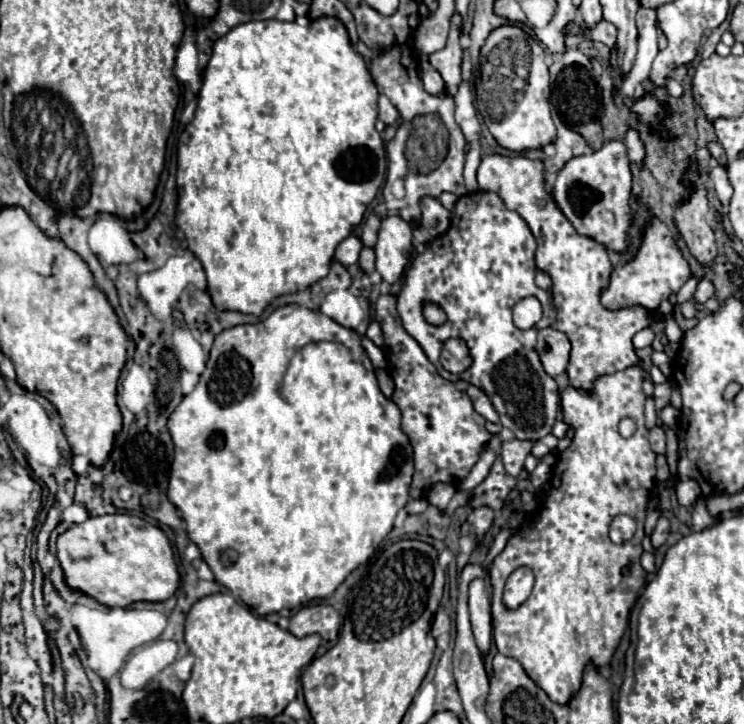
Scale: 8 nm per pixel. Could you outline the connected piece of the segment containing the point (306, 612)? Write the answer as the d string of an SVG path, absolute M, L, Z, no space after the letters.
M329 604L303 606L289 624L289 632L303 638L307 634L319 634L327 648L335 646L339 638L339 612Z

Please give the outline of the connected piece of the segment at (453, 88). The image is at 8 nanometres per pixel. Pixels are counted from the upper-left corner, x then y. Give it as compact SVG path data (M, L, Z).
M455 12L451 16L451 30L449 30L449 40L447 40L447 46L431 56L427 56L418 51L419 58L421 61L429 60L435 70L443 76L445 84L447 84L447 92L451 96L455 96L457 92L457 86L461 82L461 44L459 44L459 36L461 36L461 14Z

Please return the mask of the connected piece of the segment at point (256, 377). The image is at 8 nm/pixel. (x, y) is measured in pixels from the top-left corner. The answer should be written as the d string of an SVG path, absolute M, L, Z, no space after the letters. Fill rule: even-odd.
M287 304L277 308L267 320L257 324L241 324L227 328L215 336L207 370L201 374L199 384L187 394L175 412L169 416L169 432L175 444L175 460L169 478L169 500L183 512L187 524L187 536L201 550L203 560L215 574L215 580L225 586L235 598L255 608L261 616L279 612L283 608L299 608L315 598L329 598L337 586L377 550L383 538L391 532L397 512L409 502L409 486L413 478L413 448L401 428L401 412L397 404L383 396L379 390L375 368L361 346L361 336L349 330L329 316ZM225 550L237 550L237 560L231 566L223 566L221 554Z

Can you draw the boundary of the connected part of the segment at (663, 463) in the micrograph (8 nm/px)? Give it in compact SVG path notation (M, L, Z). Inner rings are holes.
M659 454L657 456L657 480L665 482L665 480L669 480L669 476L671 476L671 472L669 472L669 464L667 464L667 456Z

